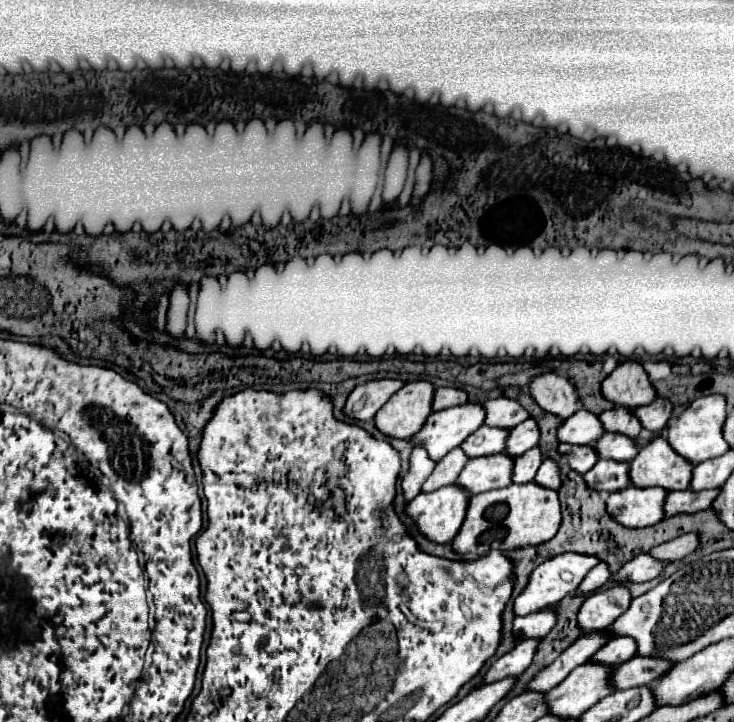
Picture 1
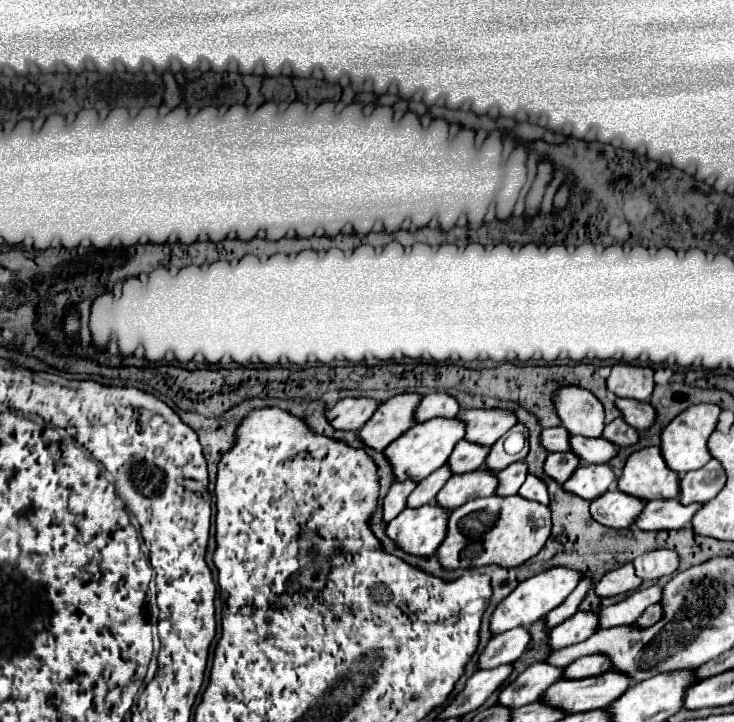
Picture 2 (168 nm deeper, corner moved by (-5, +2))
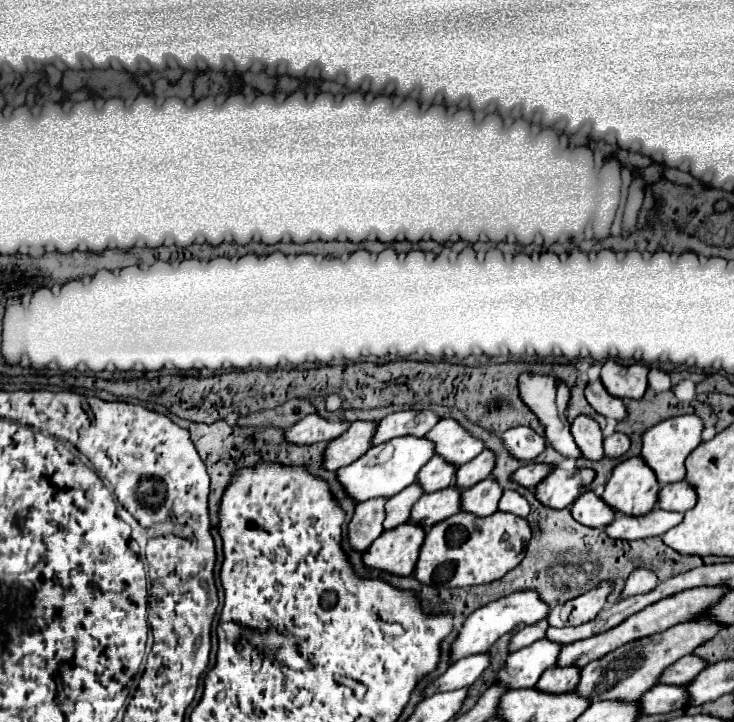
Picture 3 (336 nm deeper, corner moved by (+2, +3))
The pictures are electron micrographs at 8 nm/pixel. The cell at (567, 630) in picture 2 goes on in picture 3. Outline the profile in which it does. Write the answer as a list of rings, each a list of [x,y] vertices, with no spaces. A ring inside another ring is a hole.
[[[540,638],[534,644],[512,652],[506,660],[506,666],[498,672],[498,682],[510,690],[532,688],[546,668],[556,664],[562,644],[552,644],[548,638]]]

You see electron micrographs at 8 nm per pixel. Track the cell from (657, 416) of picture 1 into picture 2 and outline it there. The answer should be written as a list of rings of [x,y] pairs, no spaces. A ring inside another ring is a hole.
[[[615,399],[615,407],[621,411],[621,417],[637,431],[649,429],[655,421],[655,409],[649,403],[639,403],[635,399]]]

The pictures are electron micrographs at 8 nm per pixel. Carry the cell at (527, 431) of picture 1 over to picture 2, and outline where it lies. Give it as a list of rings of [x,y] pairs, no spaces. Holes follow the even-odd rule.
[[[501,437],[501,441],[497,441],[497,443],[491,447],[491,451],[487,453],[487,459],[485,459],[485,469],[497,473],[497,471],[509,467],[509,465],[515,463],[515,461],[523,461],[523,457],[527,455],[529,445],[525,445],[525,447],[523,447],[519,453],[515,453],[515,455],[507,455],[505,449],[503,449],[503,443],[505,443],[505,437]]]

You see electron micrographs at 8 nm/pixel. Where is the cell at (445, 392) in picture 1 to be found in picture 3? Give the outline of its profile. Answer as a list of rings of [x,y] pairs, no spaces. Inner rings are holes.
[[[400,410],[400,412],[388,414],[378,424],[374,444],[386,442],[396,436],[406,436],[406,434],[424,436],[424,434],[428,434],[430,428],[434,428],[438,424],[438,420],[440,420],[440,416],[432,410]]]

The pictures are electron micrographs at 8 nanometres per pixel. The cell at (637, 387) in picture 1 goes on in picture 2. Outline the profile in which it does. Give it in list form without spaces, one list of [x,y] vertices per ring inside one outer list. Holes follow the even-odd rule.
[[[617,363],[611,367],[607,389],[617,397],[647,401],[653,391],[653,369]]]

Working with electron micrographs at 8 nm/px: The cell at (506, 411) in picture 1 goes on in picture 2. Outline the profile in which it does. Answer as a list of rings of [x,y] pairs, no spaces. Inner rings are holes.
[[[467,409],[457,415],[465,423],[465,441],[481,447],[493,447],[517,421],[503,409]]]

